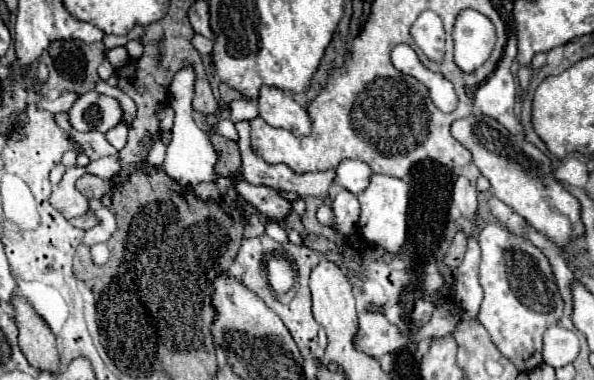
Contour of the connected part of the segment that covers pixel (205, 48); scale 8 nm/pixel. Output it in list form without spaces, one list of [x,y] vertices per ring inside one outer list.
[[[200,34],[194,35],[192,45],[201,55],[210,55],[213,51],[213,41],[203,37]]]

